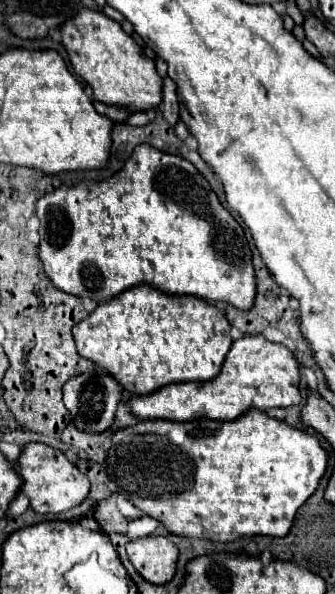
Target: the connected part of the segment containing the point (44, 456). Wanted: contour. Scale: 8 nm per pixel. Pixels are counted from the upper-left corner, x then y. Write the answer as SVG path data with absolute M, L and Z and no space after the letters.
M26 444L16 468L24 480L22 492L30 498L30 508L40 514L66 512L82 504L90 494L90 480L60 450L46 444Z

